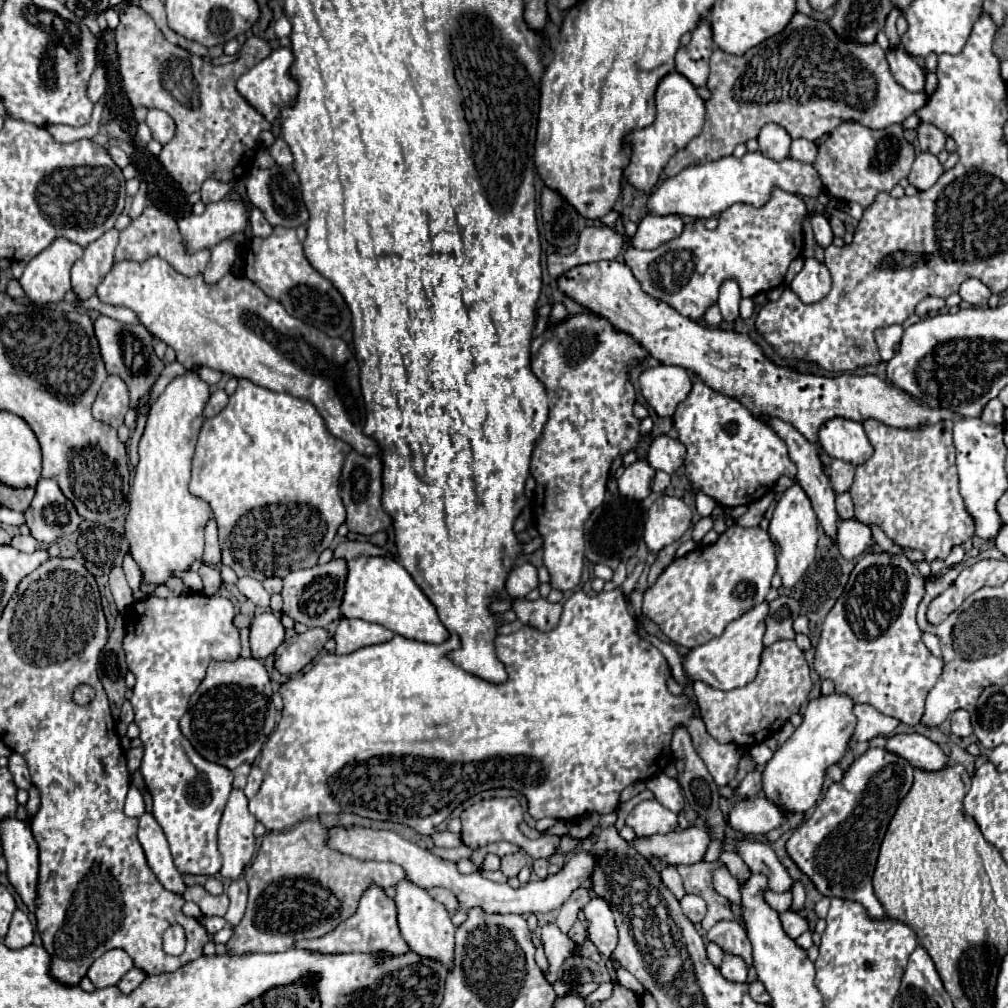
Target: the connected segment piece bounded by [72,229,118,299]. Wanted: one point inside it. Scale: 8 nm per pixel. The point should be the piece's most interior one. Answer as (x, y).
(87, 273)

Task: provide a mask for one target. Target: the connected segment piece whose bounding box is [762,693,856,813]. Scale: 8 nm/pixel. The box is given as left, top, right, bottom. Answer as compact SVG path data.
M846 693L820 695L808 701L802 725L796 727L794 735L780 749L776 749L762 773L764 793L770 801L784 807L788 813L802 813L816 805L822 793L826 769L838 763L850 749L856 725L852 707L852 697Z

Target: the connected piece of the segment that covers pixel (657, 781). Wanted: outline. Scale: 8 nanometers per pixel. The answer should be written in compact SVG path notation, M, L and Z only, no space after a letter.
M656 775L646 781L646 787L654 793L654 797L668 809L680 813L684 807L684 797L678 781L666 777L666 775Z

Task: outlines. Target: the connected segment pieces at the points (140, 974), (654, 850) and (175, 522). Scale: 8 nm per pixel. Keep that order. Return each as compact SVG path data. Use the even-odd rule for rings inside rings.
M130 969L122 979L120 979L120 983L118 983L118 989L122 991L122 993L130 993L130 991L134 991L142 981L144 981L144 977L146 977L146 973L142 971L142 969Z
M688 827L684 831L672 831L654 837L634 837L630 847L638 849L644 859L658 859L666 865L698 863L710 843L704 827Z
M188 373L176 377L150 409L138 447L140 461L130 489L130 509L124 527L130 555L142 571L144 585L166 585L166 581L174 577L174 571L190 569L190 565L202 557L204 527L210 519L210 507L206 501L190 495L188 483L208 395L208 383L196 373Z

